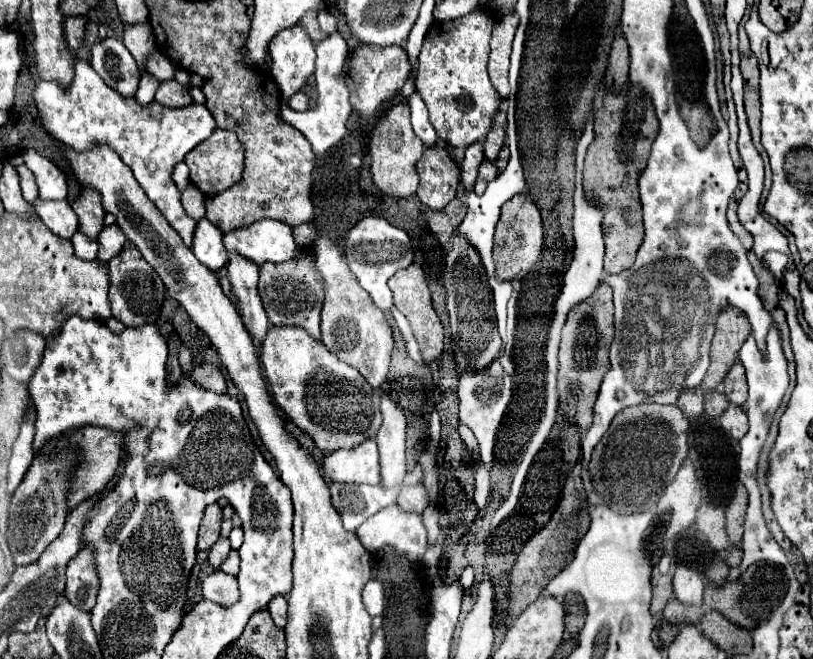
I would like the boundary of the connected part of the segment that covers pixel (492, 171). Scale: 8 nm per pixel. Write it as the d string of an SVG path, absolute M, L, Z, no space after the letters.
M484 159L480 163L480 169L478 169L478 177L476 177L476 185L474 185L474 191L484 191L486 185L500 173L500 169L496 167L494 161L490 159Z

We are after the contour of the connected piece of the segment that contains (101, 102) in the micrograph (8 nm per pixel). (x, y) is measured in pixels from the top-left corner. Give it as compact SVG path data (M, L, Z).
M74 59L74 79L68 87L60 87L58 81L38 83L34 101L40 111L44 129L54 139L70 145L76 151L86 151L96 143L110 145L132 169L148 199L160 209L166 221L182 237L184 245L192 247L198 221L184 211L180 203L180 189L172 181L172 171L174 165L180 163L190 149L208 139L216 129L216 121L206 105L192 103L180 109L162 107L156 101L140 105L136 97L126 99L118 95L118 91L110 89L86 59Z

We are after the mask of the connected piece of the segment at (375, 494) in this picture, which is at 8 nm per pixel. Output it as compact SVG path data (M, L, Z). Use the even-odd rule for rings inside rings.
M326 481L332 493L332 505L340 513L344 529L356 531L368 517L396 501L396 491L382 485L356 485Z

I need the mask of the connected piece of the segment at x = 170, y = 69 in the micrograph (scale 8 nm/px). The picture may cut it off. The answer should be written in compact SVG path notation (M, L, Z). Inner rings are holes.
M154 51L150 59L146 61L146 71L154 75L158 81L168 81L174 79L174 65L170 59L166 59L160 51Z

